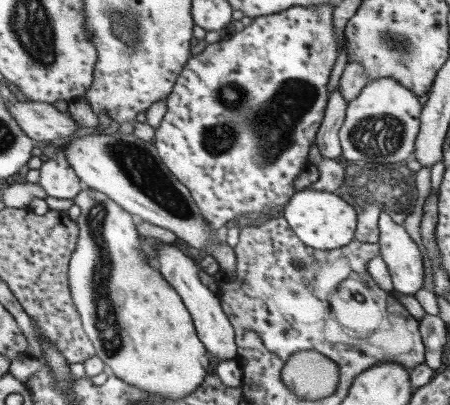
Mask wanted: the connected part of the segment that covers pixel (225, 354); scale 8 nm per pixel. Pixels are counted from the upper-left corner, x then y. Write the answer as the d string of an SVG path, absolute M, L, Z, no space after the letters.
M163 242L158 248L158 260L163 278L172 288L176 289L176 292L179 292L184 304L192 312L200 340L206 344L210 356L217 363L235 359L238 356L238 338L236 334L234 336L234 326L232 326L229 316L224 312L218 292L212 292L200 282L198 274L200 274L201 268L199 264L196 264L192 258L186 256L173 244Z

